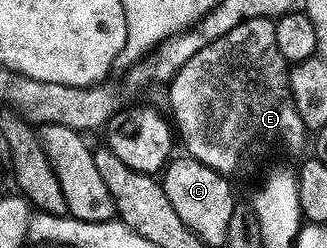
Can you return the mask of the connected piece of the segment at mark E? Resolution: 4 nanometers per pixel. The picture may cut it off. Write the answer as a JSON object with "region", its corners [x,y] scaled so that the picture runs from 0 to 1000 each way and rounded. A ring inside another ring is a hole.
{"region":[[[783,77],[706,117],[694,149],[670,149],[670,165],[633,181],[621,214],[596,214],[596,230],[584,230],[566,274],[523,323],[523,480],[550,589],[554,577],[566,589],[563,621],[633,665],[633,681],[657,681],[657,698],[673,706],[761,706],[844,609],[914,605],[939,556],[927,472],[914,472],[914,440],[902,440],[902,407],[890,391],[890,258],[853,206],[844,109],[838,81]]]}

